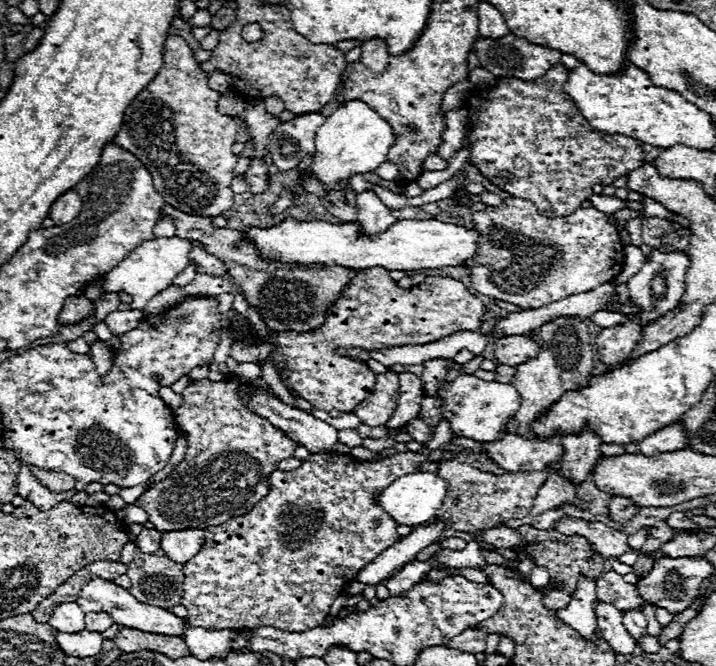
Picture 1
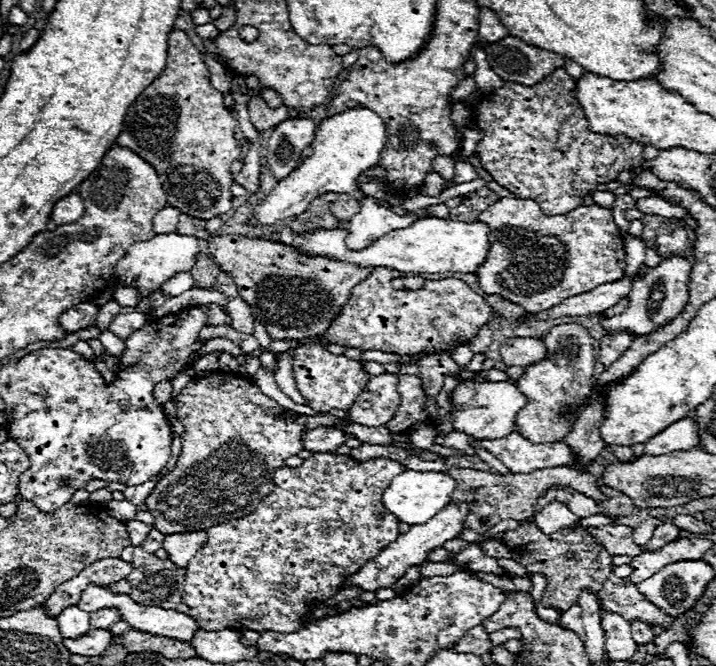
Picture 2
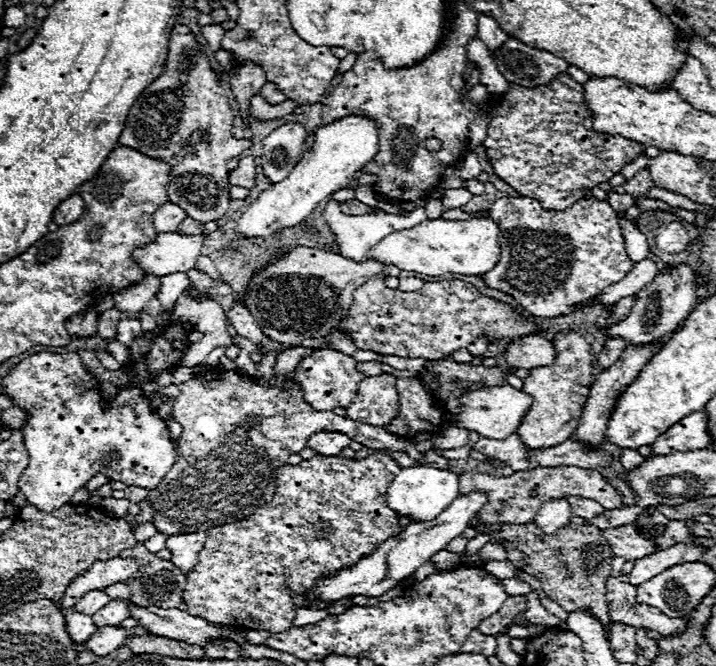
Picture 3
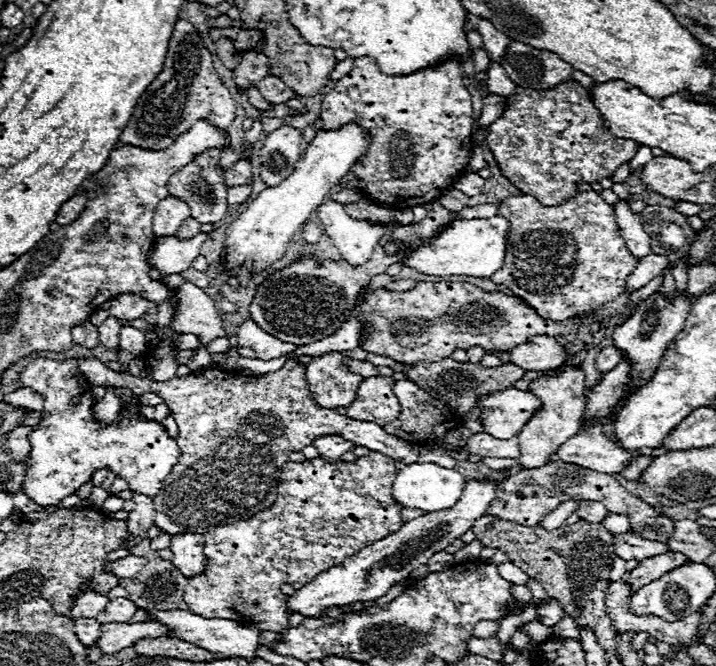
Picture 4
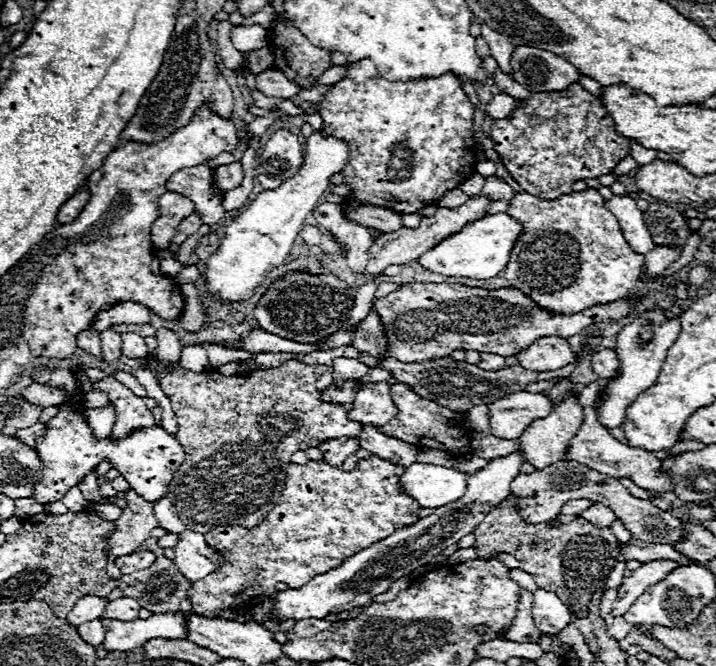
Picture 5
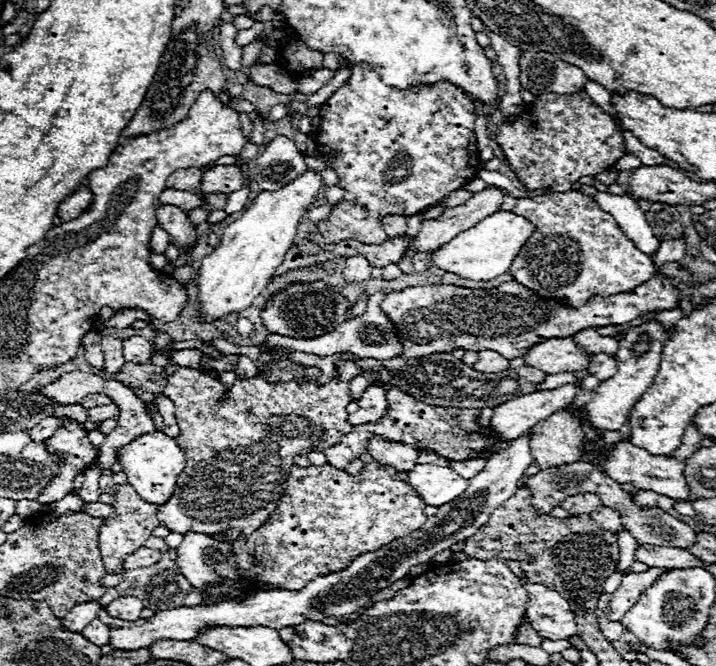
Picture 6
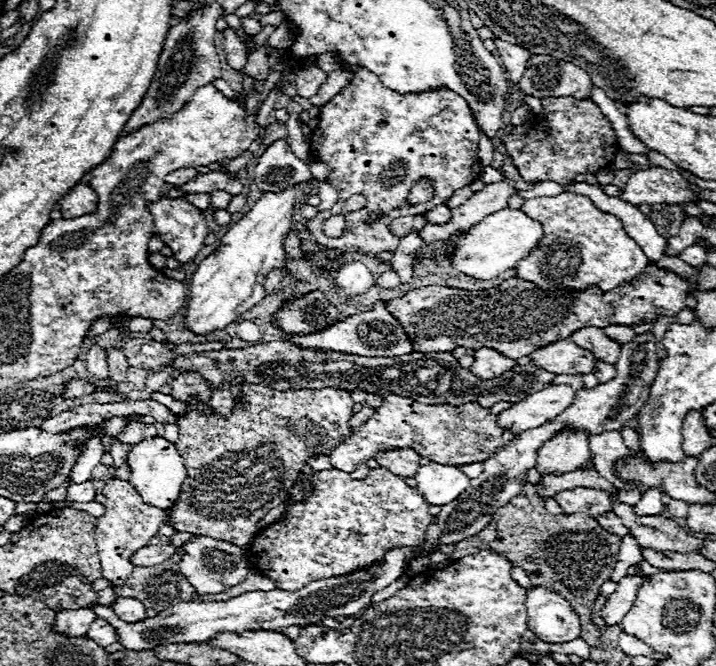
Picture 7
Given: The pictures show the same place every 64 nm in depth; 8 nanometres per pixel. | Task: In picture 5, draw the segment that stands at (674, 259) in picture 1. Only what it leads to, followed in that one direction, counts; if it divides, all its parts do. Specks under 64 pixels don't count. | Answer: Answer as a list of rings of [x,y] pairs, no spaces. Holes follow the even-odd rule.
[[[652,306],[650,310],[644,310],[638,314],[638,318],[630,324],[626,324],[618,336],[616,336],[616,354],[620,358],[620,378],[608,382],[604,388],[608,390],[608,394],[604,396],[604,402],[600,406],[596,406],[596,414],[598,420],[606,426],[606,428],[618,428],[624,422],[624,414],[626,408],[634,402],[634,398],[644,392],[648,386],[654,384],[654,380],[658,378],[658,372],[662,368],[664,356],[668,352],[668,348],[674,344],[674,340],[680,334],[680,316],[676,318],[666,318],[666,308],[662,306]]]

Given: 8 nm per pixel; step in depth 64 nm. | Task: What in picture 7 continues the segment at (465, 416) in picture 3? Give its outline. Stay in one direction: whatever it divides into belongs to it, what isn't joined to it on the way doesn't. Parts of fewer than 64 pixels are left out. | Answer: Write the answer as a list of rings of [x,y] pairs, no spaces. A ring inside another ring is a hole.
[[[566,384],[550,386],[526,396],[520,402],[514,402],[510,408],[498,414],[496,422],[500,428],[510,428],[510,432],[518,436],[530,428],[542,426],[544,422],[556,418],[572,404],[574,398],[576,398],[574,388]]]

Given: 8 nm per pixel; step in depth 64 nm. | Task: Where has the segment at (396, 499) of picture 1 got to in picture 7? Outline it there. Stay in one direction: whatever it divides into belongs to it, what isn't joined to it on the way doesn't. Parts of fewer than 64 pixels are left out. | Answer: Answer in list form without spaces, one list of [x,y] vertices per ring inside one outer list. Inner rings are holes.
[[[436,462],[420,466],[414,480],[418,492],[432,506],[444,506],[456,500],[470,486],[470,478],[464,476],[456,466]]]

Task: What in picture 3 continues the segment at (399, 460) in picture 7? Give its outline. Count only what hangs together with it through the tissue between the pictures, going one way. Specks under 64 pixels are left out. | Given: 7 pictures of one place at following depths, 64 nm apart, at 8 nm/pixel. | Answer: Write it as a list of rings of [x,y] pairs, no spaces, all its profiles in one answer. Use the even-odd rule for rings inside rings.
[[[208,370],[182,386],[172,384],[162,390],[174,404],[173,419],[181,424],[182,436],[178,438],[176,464],[148,496],[158,532],[166,536],[206,532],[214,526],[252,516],[256,506],[272,498],[276,490],[276,470],[286,464],[290,454],[300,452],[308,438],[320,430],[342,432],[368,448],[402,450],[414,460],[423,457],[414,444],[386,432],[382,426],[354,422],[334,412],[312,410],[304,402],[300,386],[294,380],[290,392],[280,388],[280,378],[274,378],[274,382],[278,388],[266,388],[238,372]],[[206,458],[218,466],[218,472],[184,472]]]

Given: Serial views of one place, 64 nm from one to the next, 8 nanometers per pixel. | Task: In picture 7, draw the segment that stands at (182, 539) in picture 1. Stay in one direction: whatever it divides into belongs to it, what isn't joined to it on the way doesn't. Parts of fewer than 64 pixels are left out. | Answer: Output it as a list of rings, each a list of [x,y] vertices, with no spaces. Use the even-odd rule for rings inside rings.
[[[196,536],[196,538],[188,540],[188,542],[184,542],[182,546],[186,548],[186,554],[182,554],[182,562],[178,564],[178,568],[190,580],[190,584],[194,586],[194,590],[198,594],[226,592],[234,584],[242,582],[246,578],[246,574],[250,572],[244,550],[234,546],[234,544],[228,544],[224,540]]]

